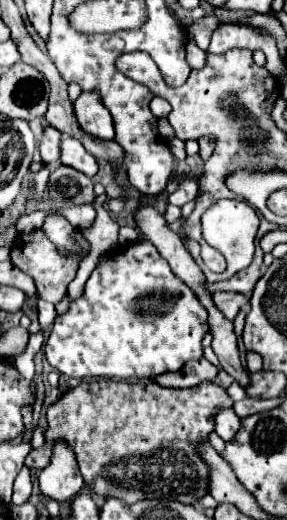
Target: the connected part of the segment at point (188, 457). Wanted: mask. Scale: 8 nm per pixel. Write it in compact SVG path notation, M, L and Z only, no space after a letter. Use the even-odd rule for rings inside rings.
M94 380L80 382L76 388L64 392L54 404L48 406L48 430L42 448L32 450L24 460L28 468L44 468L52 454L56 440L66 440L76 452L80 472L88 488L104 498L116 496L132 504L144 498L178 500L182 504L194 504L208 494L208 466L194 452L194 444L214 430L214 416L222 408L230 408L234 400L224 388L214 382L202 382L194 388L164 388L160 384L132 384L124 380Z

